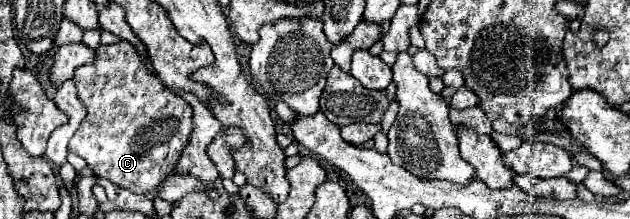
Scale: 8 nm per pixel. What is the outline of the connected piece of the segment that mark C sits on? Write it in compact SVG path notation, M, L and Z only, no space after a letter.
M128 41L100 45L96 49L96 59L76 69L74 83L88 115L70 139L68 147L88 163L94 175L110 179L114 185L132 193L152 191L152 187L160 185L160 179L172 175L172 167L176 167L176 159L180 157L180 151L192 131L192 107L188 107L188 103L176 93L164 89L158 75L146 67Z

